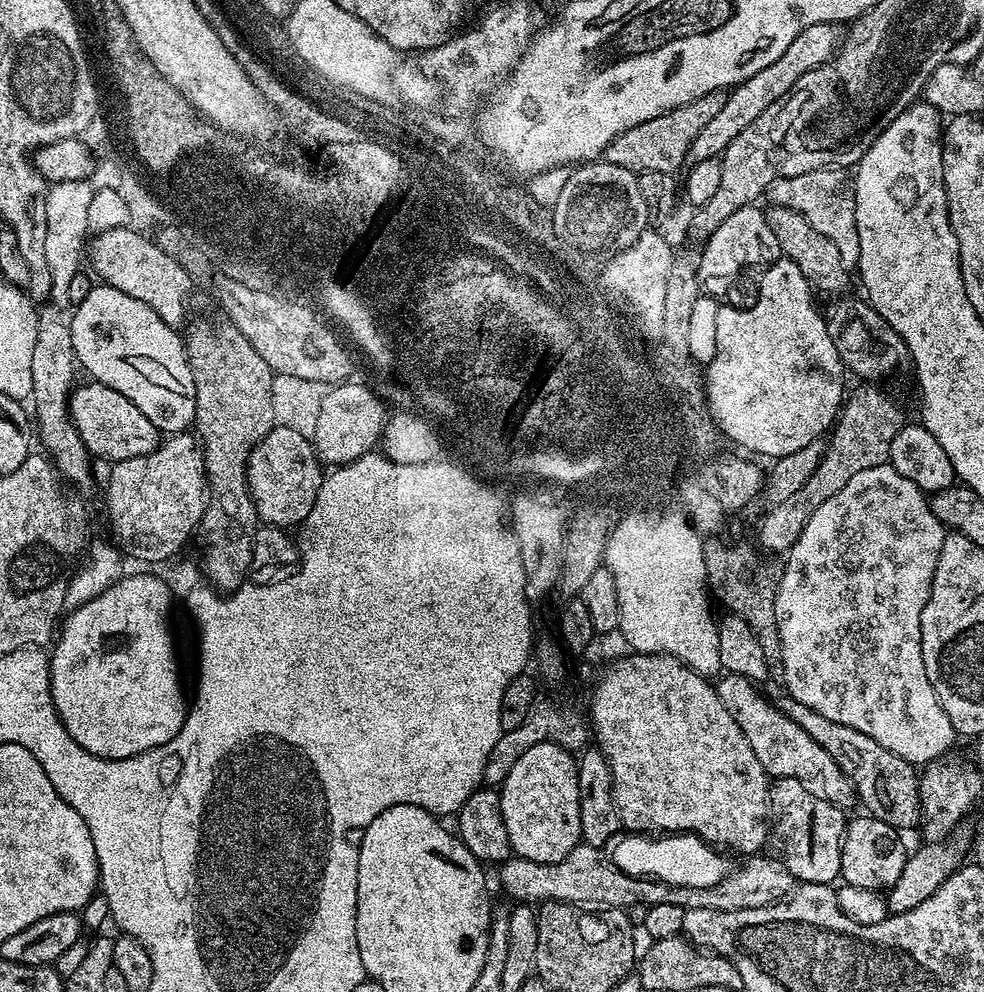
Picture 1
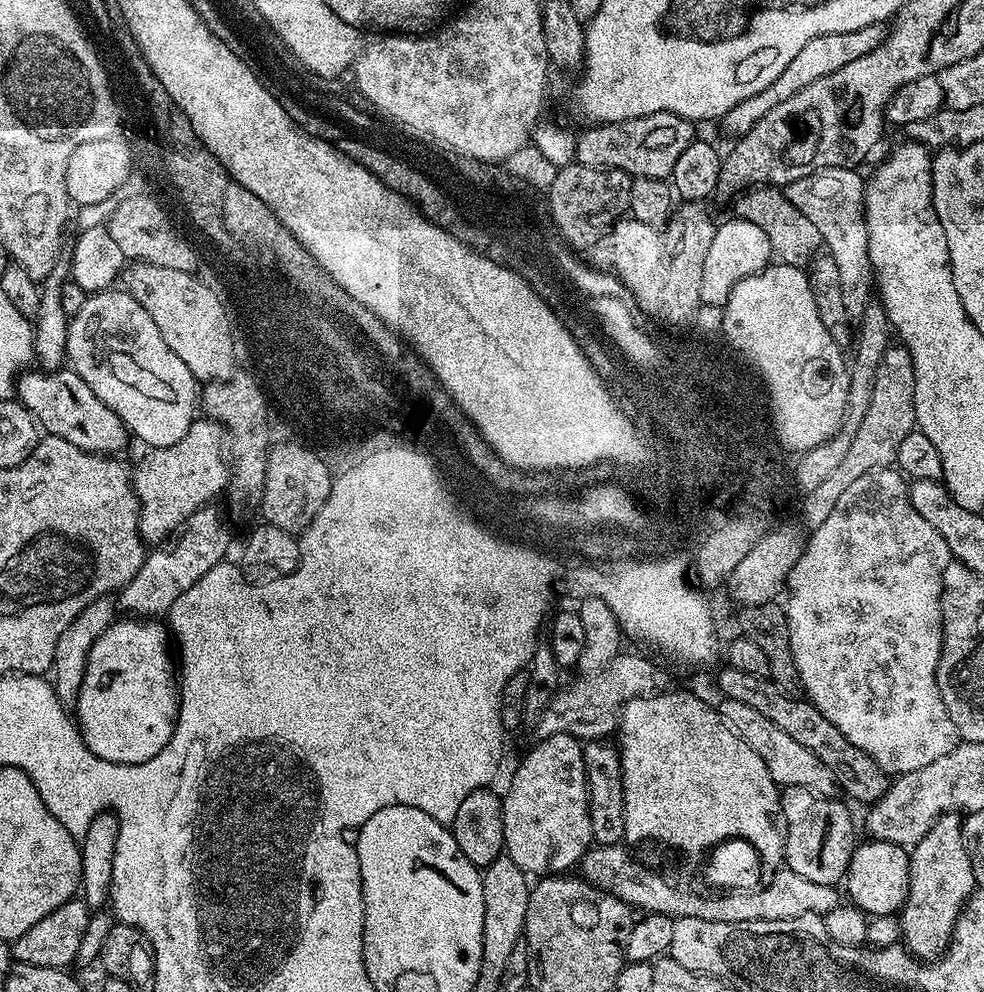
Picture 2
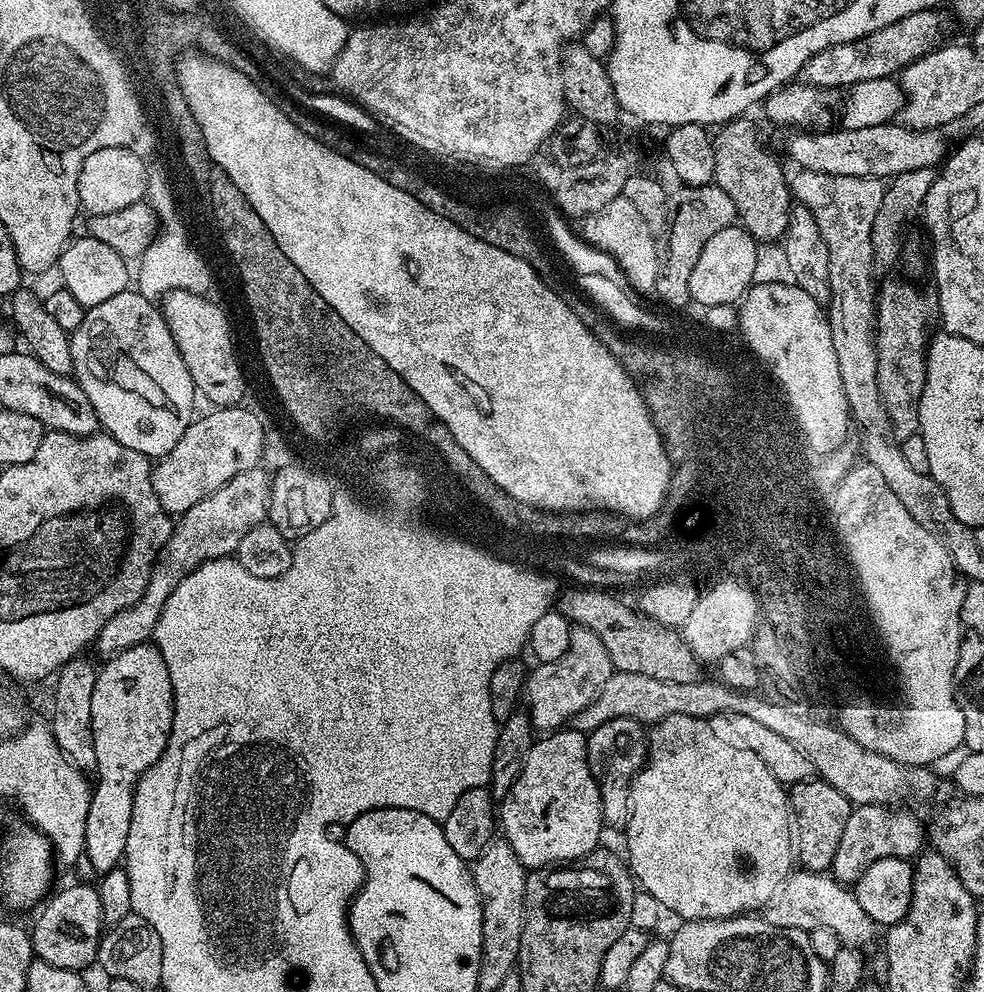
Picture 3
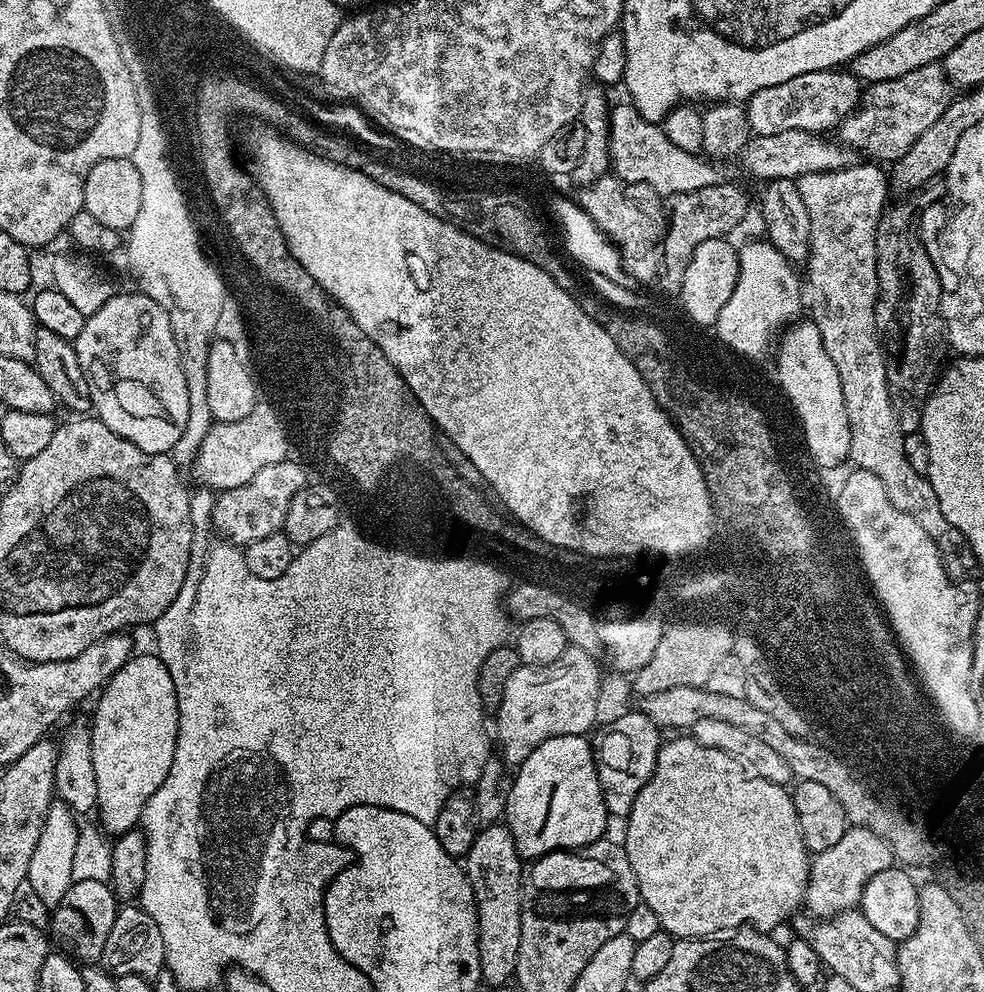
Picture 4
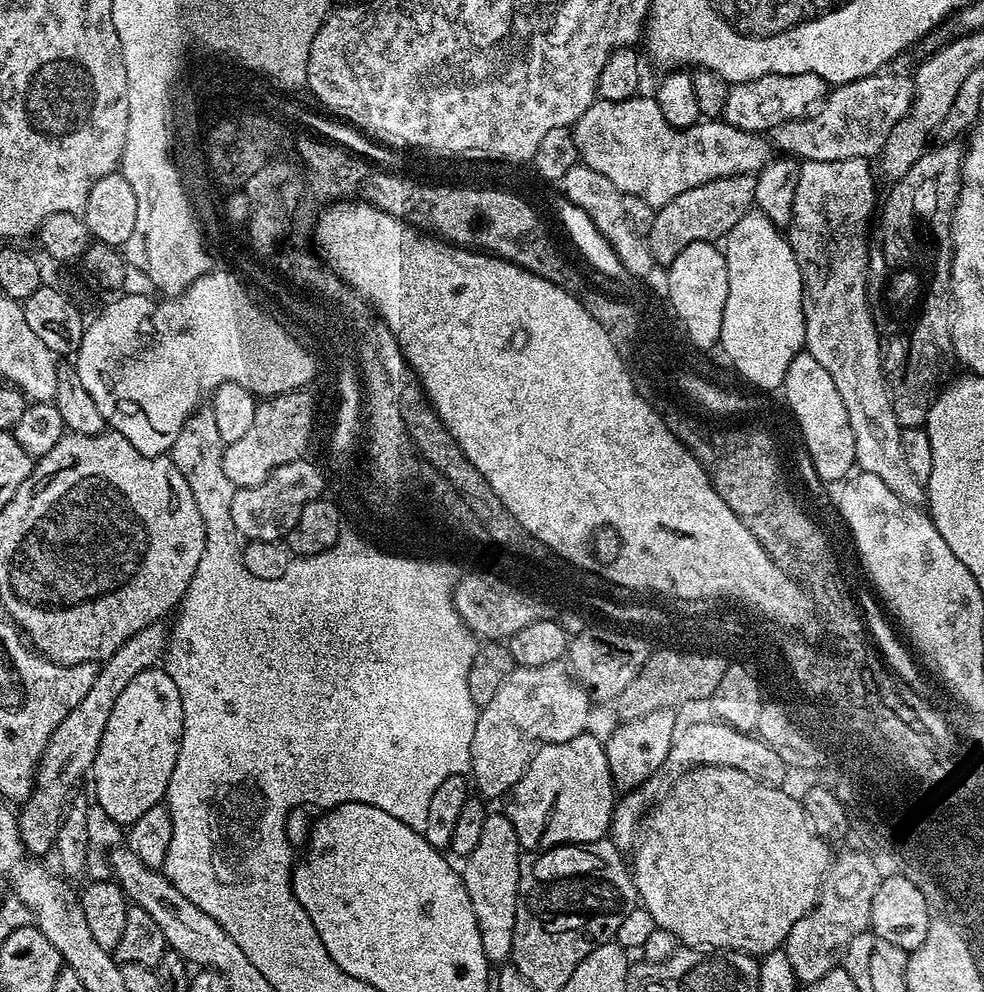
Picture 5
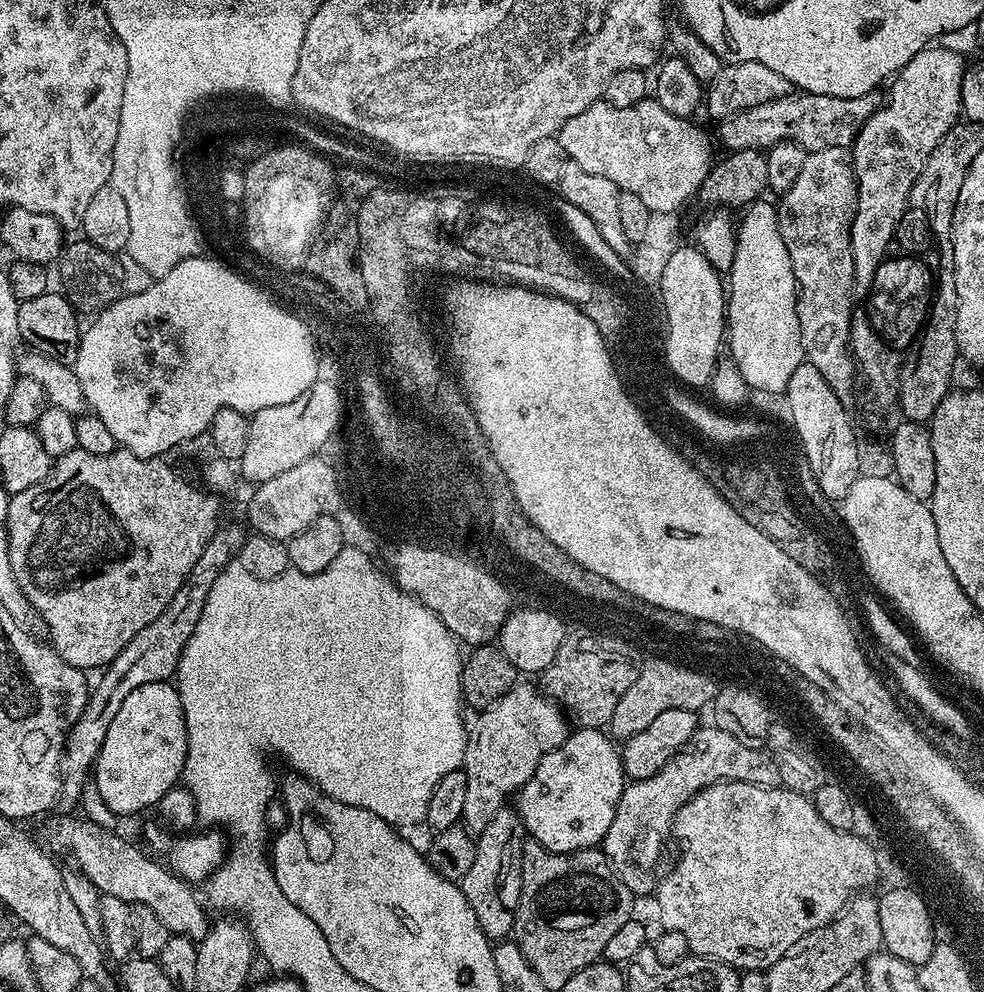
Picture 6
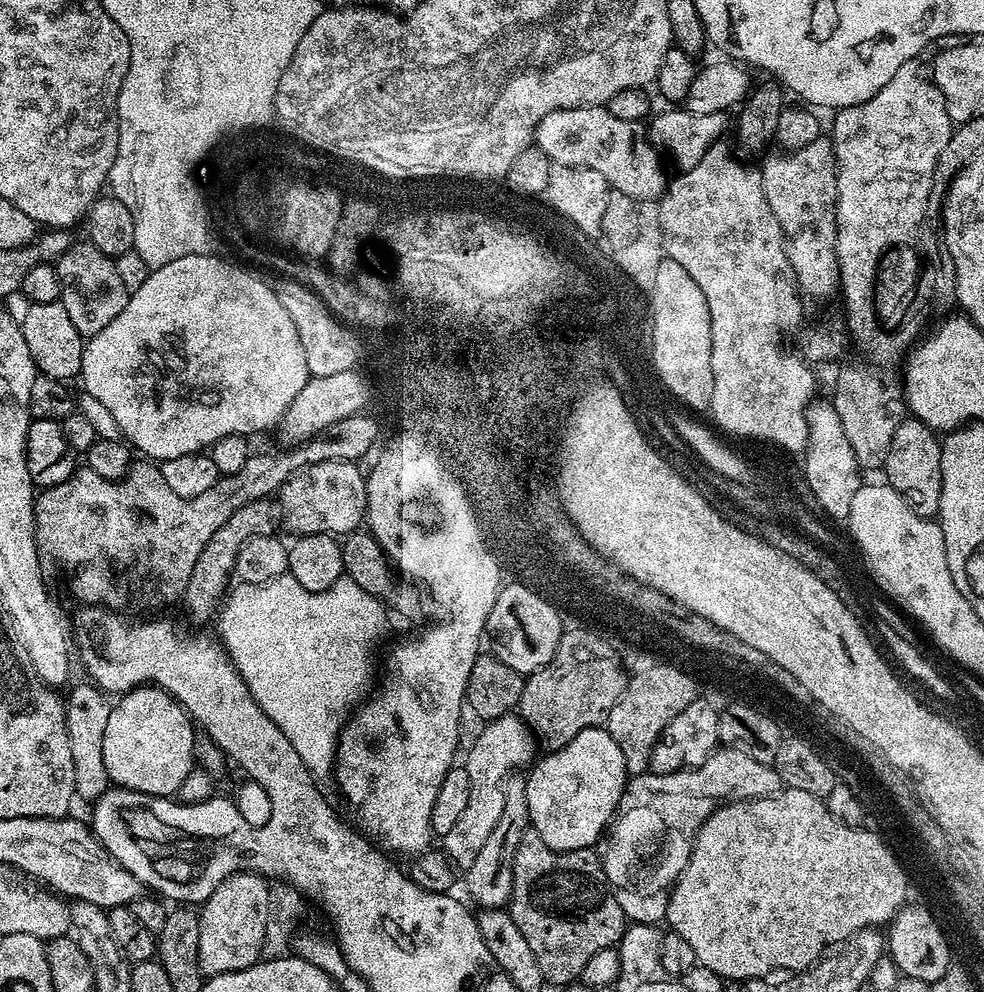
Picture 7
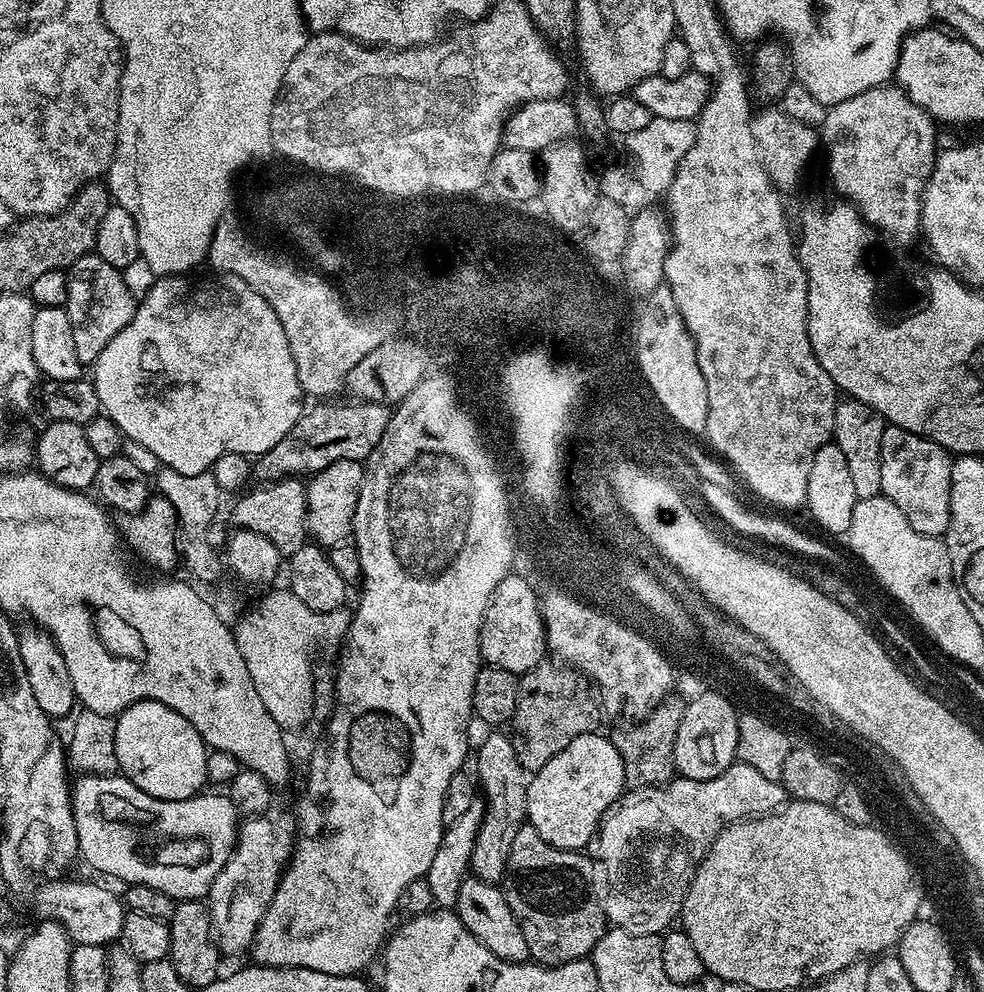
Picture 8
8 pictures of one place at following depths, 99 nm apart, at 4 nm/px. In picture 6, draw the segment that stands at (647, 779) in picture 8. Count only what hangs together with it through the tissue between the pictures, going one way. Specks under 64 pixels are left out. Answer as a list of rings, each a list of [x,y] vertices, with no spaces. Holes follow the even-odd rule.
[[[652,664],[649,672],[640,674],[630,688],[622,695],[621,701],[614,709],[610,732],[613,737],[627,738],[638,734],[638,730],[646,730],[662,710],[690,710],[697,711],[698,696],[696,692],[712,694],[716,682],[712,677],[701,672],[698,675],[687,672],[685,667],[676,667],[674,670],[669,664]]]

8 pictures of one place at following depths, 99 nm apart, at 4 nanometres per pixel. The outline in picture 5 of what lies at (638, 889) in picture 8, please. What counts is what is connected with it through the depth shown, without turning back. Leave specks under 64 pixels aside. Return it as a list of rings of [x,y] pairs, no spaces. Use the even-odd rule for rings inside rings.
[[[717,718],[696,720],[685,728],[683,725],[672,739],[670,754],[666,754],[666,762],[662,762],[659,770],[641,788],[625,792],[615,801],[610,829],[612,845],[621,850],[631,849],[635,845],[644,813],[656,803],[661,794],[668,791],[673,780],[678,779],[683,772],[702,766],[726,766],[742,770],[742,774],[750,774],[750,778],[773,786],[783,785],[785,783],[783,780],[790,771],[789,765],[778,754],[778,750],[774,750],[765,740],[761,740],[751,732],[740,732],[734,726],[725,724],[723,720]]]

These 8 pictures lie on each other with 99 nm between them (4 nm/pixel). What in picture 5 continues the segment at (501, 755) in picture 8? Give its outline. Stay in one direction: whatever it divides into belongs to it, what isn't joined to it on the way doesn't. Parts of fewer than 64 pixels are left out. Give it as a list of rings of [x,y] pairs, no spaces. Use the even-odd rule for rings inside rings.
[[[488,814],[482,834],[479,835],[478,846],[463,861],[464,885],[474,906],[474,918],[478,922],[478,934],[482,938],[482,954],[486,954],[488,963],[492,966],[507,965],[512,959],[516,899],[520,897],[520,855],[522,849],[518,834],[514,834],[510,818],[503,814]]]

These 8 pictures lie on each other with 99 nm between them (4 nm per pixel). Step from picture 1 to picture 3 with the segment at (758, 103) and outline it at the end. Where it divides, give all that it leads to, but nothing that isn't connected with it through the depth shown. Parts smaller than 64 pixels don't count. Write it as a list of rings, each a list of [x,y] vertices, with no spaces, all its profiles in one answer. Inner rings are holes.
[[[939,9],[915,11],[914,14],[906,15],[860,39],[828,47],[804,63],[800,68],[799,79],[821,90],[840,85],[842,88],[849,88],[858,82],[873,81],[874,78],[889,79],[937,47],[940,33],[946,28],[941,14]]]

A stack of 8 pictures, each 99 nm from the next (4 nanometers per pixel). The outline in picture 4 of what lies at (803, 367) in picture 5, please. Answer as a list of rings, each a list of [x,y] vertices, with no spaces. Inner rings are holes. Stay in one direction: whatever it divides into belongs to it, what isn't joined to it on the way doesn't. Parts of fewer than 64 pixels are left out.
[[[804,318],[785,327],[774,356],[775,354],[776,376],[780,379],[781,388],[779,391],[794,409],[795,419],[804,438],[804,447],[813,463],[824,470],[845,463],[850,454],[846,402],[842,398],[842,382],[838,382],[838,370],[834,370],[834,362],[830,362],[830,354],[826,354],[822,346],[818,326],[811,319]]]

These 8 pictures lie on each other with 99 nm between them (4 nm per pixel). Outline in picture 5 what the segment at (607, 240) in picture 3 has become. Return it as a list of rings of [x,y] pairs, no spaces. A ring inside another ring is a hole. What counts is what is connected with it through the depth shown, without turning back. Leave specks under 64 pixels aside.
[[[578,162],[573,168],[566,170],[562,187],[564,187],[562,195],[565,199],[575,206],[581,207],[589,215],[590,221],[594,222],[594,226],[612,245],[613,250],[617,252],[621,266],[631,277],[640,278],[640,276],[651,274],[652,268],[657,267],[656,259],[652,257],[652,247],[649,246],[643,235],[634,230],[634,226],[626,214],[625,195],[614,186],[614,182],[610,182],[610,178],[605,178],[604,175],[598,174],[598,170]]]

